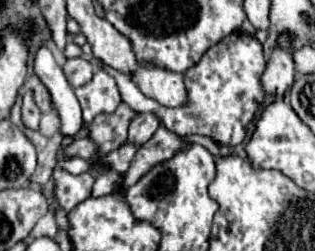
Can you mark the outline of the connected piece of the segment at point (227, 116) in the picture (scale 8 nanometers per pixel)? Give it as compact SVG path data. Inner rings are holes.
M236 31L224 37L220 43L210 47L204 57L190 67L186 77L188 101L178 108L166 108L157 101L147 98L131 78L109 66L104 71L116 79L121 99L138 113L158 113L166 129L178 135L206 135L224 145L240 145L246 141L248 125L256 119L258 111L266 101L266 91L262 87L262 73L266 69L266 59L262 53L262 43L244 33Z

